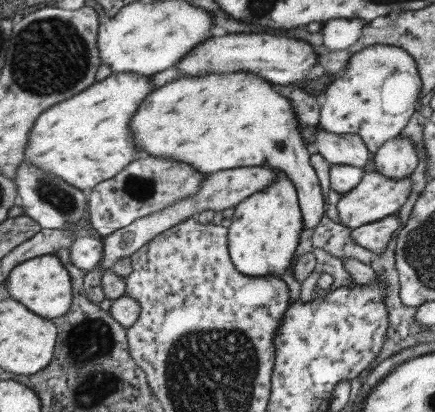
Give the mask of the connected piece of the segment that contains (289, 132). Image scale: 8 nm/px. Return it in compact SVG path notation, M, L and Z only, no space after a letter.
M202 74L199 76L180 77L165 83L148 98L142 99L142 106L132 113L129 120L131 141L138 154L144 152L152 157L170 159L186 163L202 173L210 173L248 166L266 166L280 170L292 182L297 193L297 200L302 216L302 227L312 229L318 225L323 214L323 199L314 170L309 163L312 152L309 143L299 134L297 118L290 108L289 99L282 97L272 89L272 84L255 76L244 74Z

